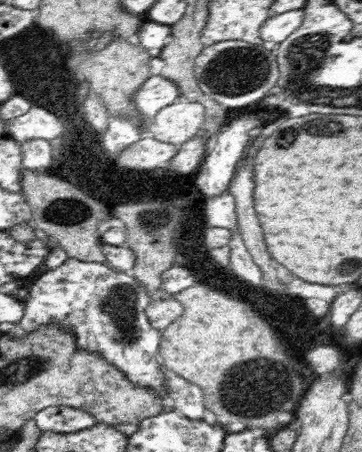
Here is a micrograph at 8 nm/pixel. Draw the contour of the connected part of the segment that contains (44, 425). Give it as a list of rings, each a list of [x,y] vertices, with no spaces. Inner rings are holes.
[[[64,405],[46,407],[38,411],[34,419],[41,431],[55,433],[73,433],[80,429],[87,429],[98,422],[85,410]]]

